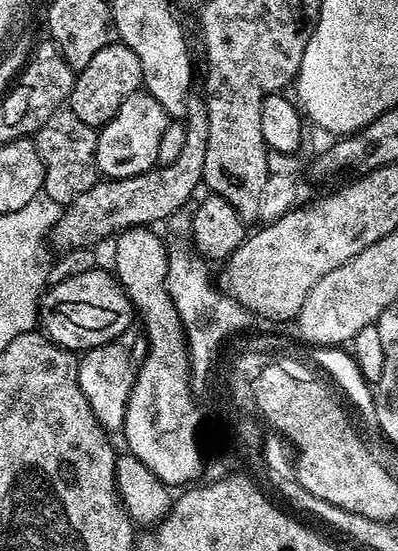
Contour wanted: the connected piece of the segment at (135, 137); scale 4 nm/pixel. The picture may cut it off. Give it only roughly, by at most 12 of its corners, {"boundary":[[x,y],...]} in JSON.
{"boundary":[[141,89],[96,136],[96,169],[125,179],[157,166],[170,116]]}

